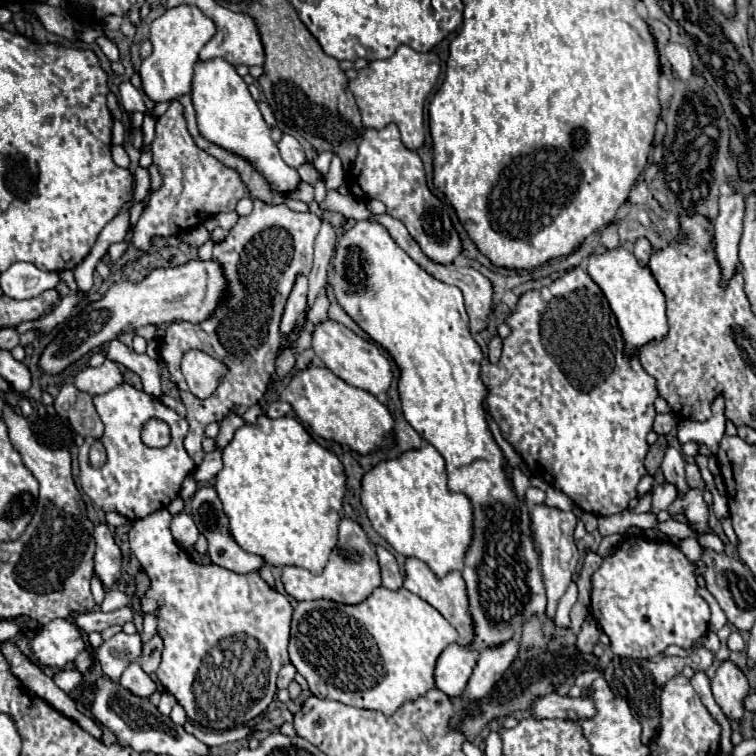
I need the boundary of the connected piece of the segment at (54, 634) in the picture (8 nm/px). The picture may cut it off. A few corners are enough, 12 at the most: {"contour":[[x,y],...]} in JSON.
{"contour":[[67,620],[45,624],[15,642],[29,660],[59,670],[85,648]]}

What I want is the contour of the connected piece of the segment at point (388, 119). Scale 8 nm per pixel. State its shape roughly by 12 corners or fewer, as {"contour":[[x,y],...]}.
{"contour":[[399,46],[349,82],[365,128],[419,150],[439,58]]}

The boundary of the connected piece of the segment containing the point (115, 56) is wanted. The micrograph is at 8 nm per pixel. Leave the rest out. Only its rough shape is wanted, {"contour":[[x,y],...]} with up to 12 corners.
{"contour":[[99,38],[97,44],[103,48],[111,62],[119,60],[119,48],[107,38]]}

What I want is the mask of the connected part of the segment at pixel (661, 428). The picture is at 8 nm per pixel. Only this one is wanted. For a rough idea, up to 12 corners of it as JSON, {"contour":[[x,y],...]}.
{"contour":[[657,414],[653,430],[669,434],[677,426],[675,414]]}

